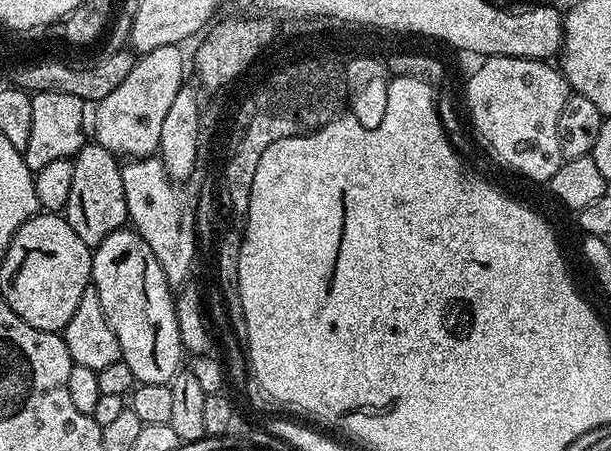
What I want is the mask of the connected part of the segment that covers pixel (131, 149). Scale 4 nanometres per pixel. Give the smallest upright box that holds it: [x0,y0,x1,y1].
[94,46,184,160]

